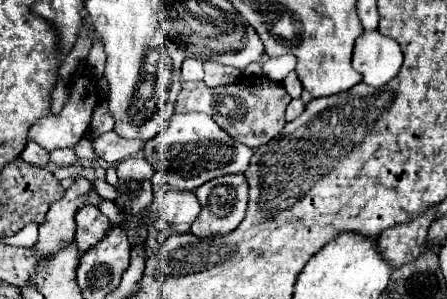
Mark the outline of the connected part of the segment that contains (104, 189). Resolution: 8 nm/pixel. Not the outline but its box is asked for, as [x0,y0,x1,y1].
[92,168,116,200]

